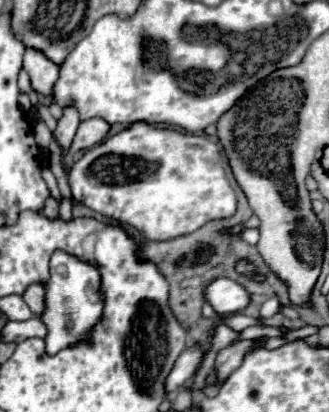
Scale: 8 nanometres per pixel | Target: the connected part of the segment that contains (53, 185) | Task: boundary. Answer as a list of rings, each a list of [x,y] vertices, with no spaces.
[[[42,168],[42,178],[46,180],[46,184],[48,184],[48,188],[50,188],[52,196],[54,196],[54,198],[60,202],[60,200],[62,200],[62,196],[60,196],[60,190],[58,190],[58,182],[56,182],[54,174],[52,174],[48,168]]]

